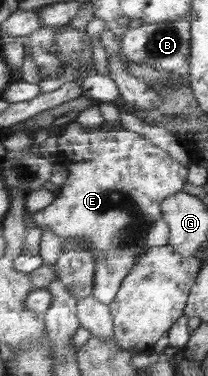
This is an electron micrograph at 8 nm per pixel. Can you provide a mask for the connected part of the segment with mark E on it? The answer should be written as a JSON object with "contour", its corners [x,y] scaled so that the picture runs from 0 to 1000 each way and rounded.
{"contour":[[[365,322],[332,327],[298,356],[274,362],[274,426],[322,444],[337,468],[293,497],[298,519],[212,559],[159,566],[154,588],[183,606],[226,604],[255,620],[274,620],[308,649],[341,636],[409,641],[418,662],[447,668],[466,689],[442,785],[486,806],[534,811],[601,737],[630,726],[659,684],[697,662],[817,652],[817,604],[808,588],[793,588],[774,540],[880,511],[889,487],[904,487],[909,444],[851,431],[803,399],[764,394],[688,356],[620,346],[495,348],[505,338],[404,343]]]}

